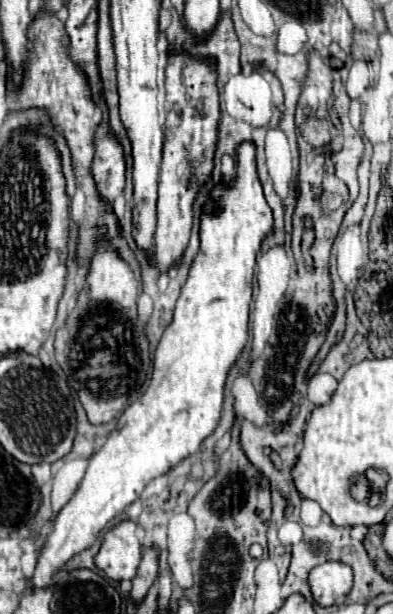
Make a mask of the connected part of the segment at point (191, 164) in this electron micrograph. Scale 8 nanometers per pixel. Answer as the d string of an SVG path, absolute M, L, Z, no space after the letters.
M169 56L165 68L165 112L167 134L163 146L163 162L159 174L157 200L157 232L155 232L155 266L161 274L179 266L191 232L193 200L199 184L205 182L213 170L213 152L217 142L219 122L219 92L217 92L215 64L209 60L193 60L189 56Z

